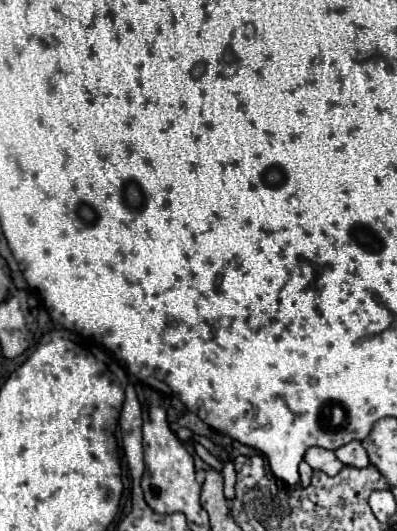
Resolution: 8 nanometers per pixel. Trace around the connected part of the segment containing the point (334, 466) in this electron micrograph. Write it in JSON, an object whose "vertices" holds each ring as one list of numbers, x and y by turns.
{"vertices":[[309,448,305,452,305,462,313,470,321,470,327,476,335,476,343,468,343,464,335,456,335,452,333,450,325,450,325,448]]}

